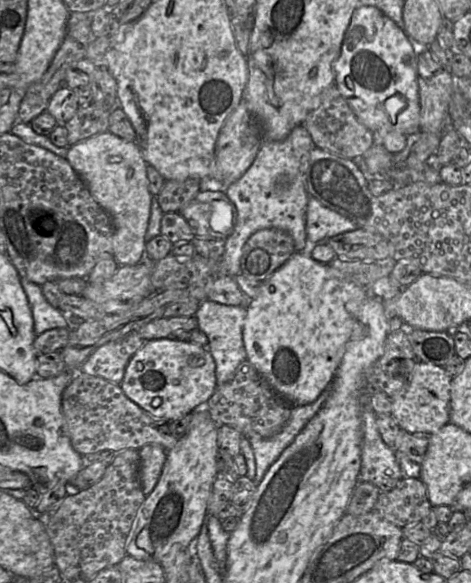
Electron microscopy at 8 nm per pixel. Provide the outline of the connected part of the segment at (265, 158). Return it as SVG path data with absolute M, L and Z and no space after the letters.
M300 124L284 140L264 140L250 167L238 180L226 186L225 194L235 211L235 223L225 239L225 252L218 271L220 276L235 277L241 273L240 260L244 244L253 233L265 228L287 231L293 237L296 251L311 255L316 244L311 244L306 234L309 199L306 170L314 147L317 146L311 135Z

